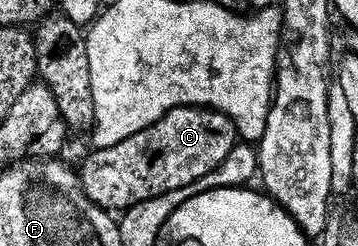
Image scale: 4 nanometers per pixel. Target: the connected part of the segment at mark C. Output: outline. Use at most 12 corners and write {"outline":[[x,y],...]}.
{"outline":[[176,106],[75,171],[110,212],[207,176],[238,141],[222,110]]}

